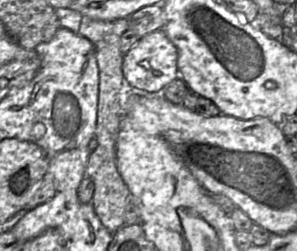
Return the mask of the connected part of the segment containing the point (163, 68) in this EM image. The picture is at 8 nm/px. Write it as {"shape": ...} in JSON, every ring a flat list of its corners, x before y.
{"shape":[[162,29,146,34,123,56,122,73,126,85,131,90,161,93,164,87,179,77,177,58,176,47]]}

